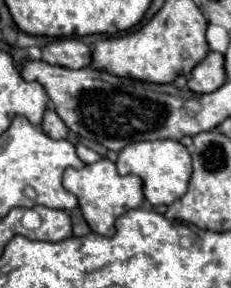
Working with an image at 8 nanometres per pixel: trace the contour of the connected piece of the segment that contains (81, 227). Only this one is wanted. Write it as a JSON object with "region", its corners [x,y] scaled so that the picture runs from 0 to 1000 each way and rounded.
{"region":[[[316,722],[316,729],[299,736],[299,750],[307,750],[307,771],[316,771],[316,813],[325,813],[325,819],[368,819],[368,813],[394,806],[385,785],[377,785],[377,771],[359,764],[342,722]]]}

